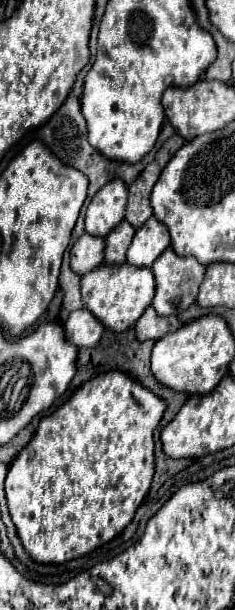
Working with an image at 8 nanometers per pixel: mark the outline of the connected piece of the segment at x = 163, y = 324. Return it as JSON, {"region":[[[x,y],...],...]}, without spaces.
{"region":[[[146,307],[146,311],[142,313],[142,317],[136,323],[136,337],[138,337],[138,341],[146,341],[146,339],[158,341],[166,333],[170,333],[168,317],[160,317],[154,311],[154,307]]]}

